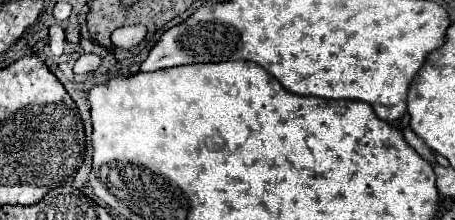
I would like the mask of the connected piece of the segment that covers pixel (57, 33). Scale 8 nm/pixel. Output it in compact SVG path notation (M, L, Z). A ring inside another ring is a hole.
M59 25L49 27L49 45L53 55L60 56L64 53L65 31Z

